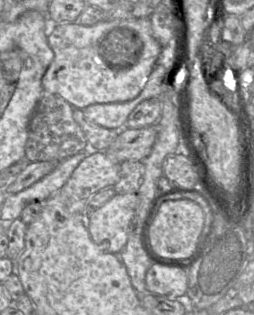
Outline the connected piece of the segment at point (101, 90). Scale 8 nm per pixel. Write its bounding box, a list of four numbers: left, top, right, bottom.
[43,18,162,110]

